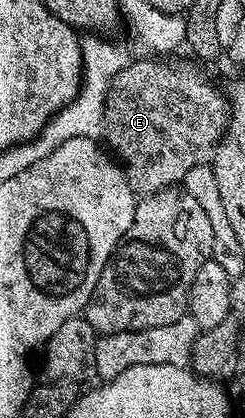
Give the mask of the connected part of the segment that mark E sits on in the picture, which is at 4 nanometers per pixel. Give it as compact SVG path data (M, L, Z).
M141 58L145 60L130 59L127 66L123 66L123 70L119 70L119 74L115 74L115 78L111 78L111 86L107 90L107 98L105 99L105 122L103 125L103 140L107 145L108 151L119 161L122 168L125 169L125 177L131 186L133 195L140 198L150 196L164 188L171 188L180 185L184 181L187 170L191 170L194 166L210 163L213 154L217 150L218 144L225 136L225 128L229 125L229 101L226 93L221 92L196 68L198 65L193 64L164 64L161 58Z

